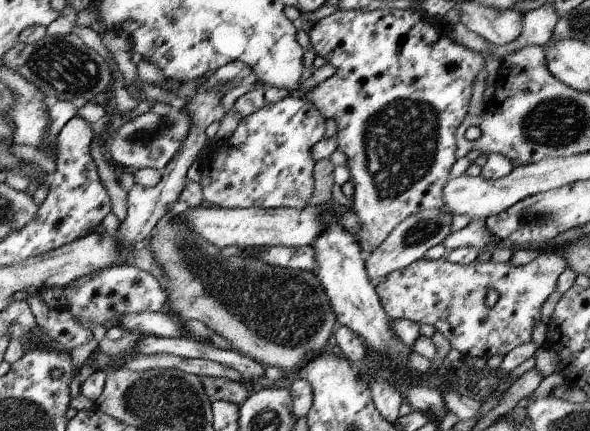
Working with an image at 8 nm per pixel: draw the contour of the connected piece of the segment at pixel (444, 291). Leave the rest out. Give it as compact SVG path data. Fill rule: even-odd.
M547 249L523 267L479 261L455 265L447 259L429 261L423 257L379 279L375 283L375 293L391 321L409 319L419 325L431 325L451 343L451 349L461 353L461 357L505 357L511 349L531 341L531 327L539 321L539 309L555 291L555 281L563 269L567 269L567 261L561 253Z

